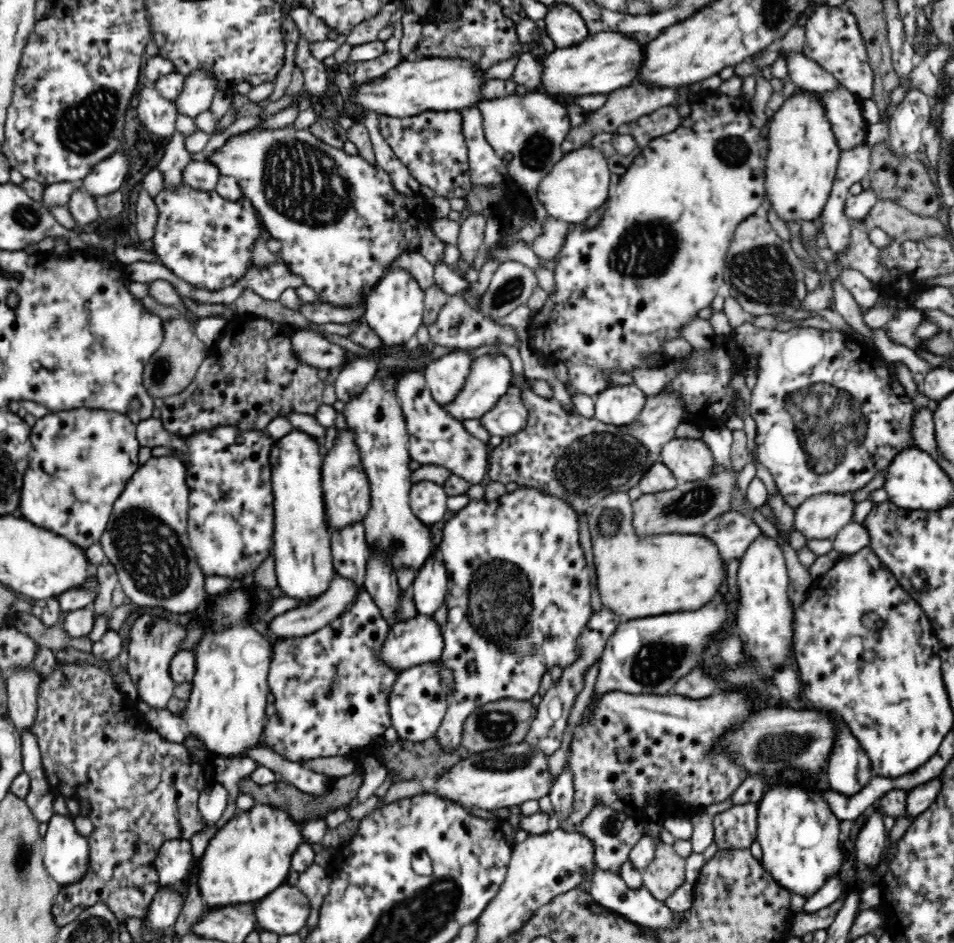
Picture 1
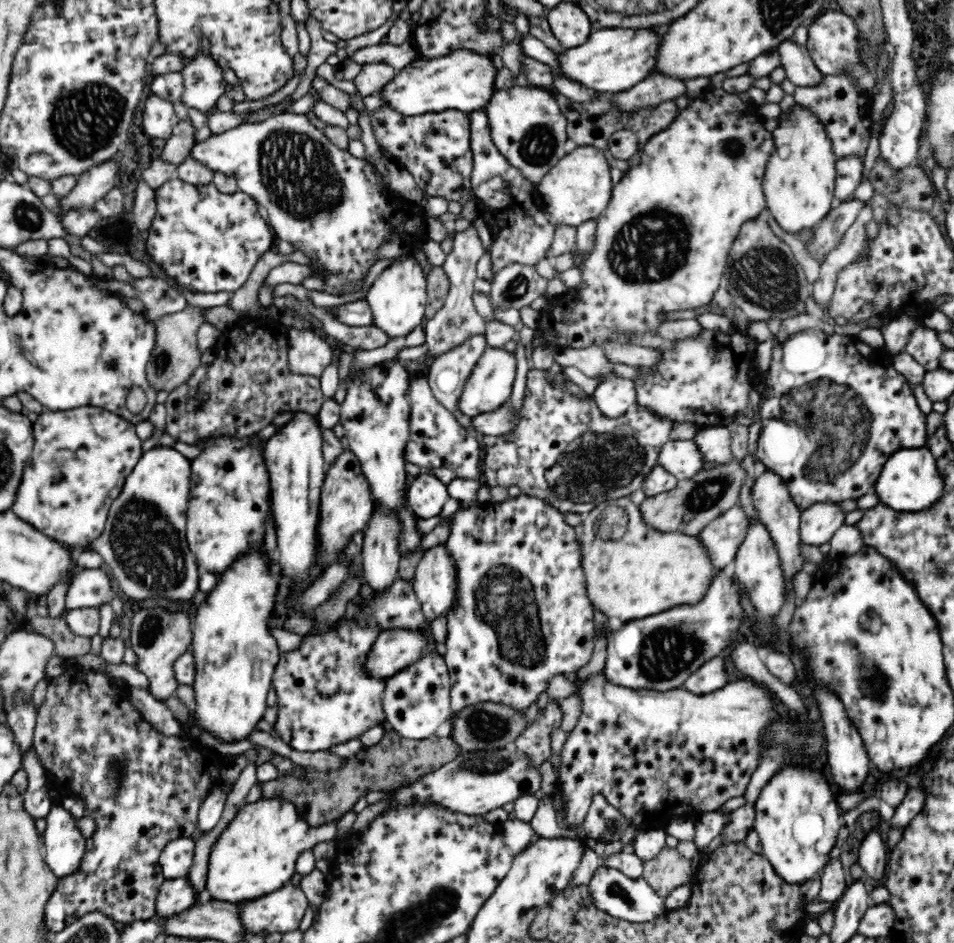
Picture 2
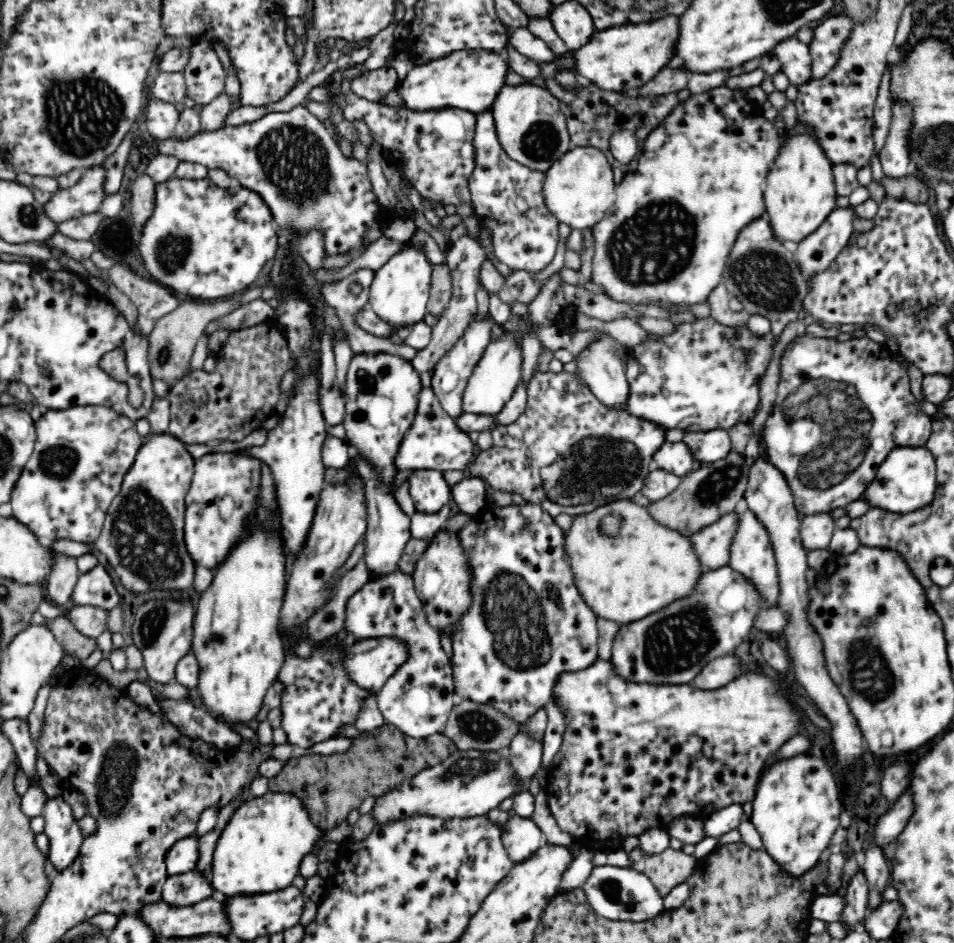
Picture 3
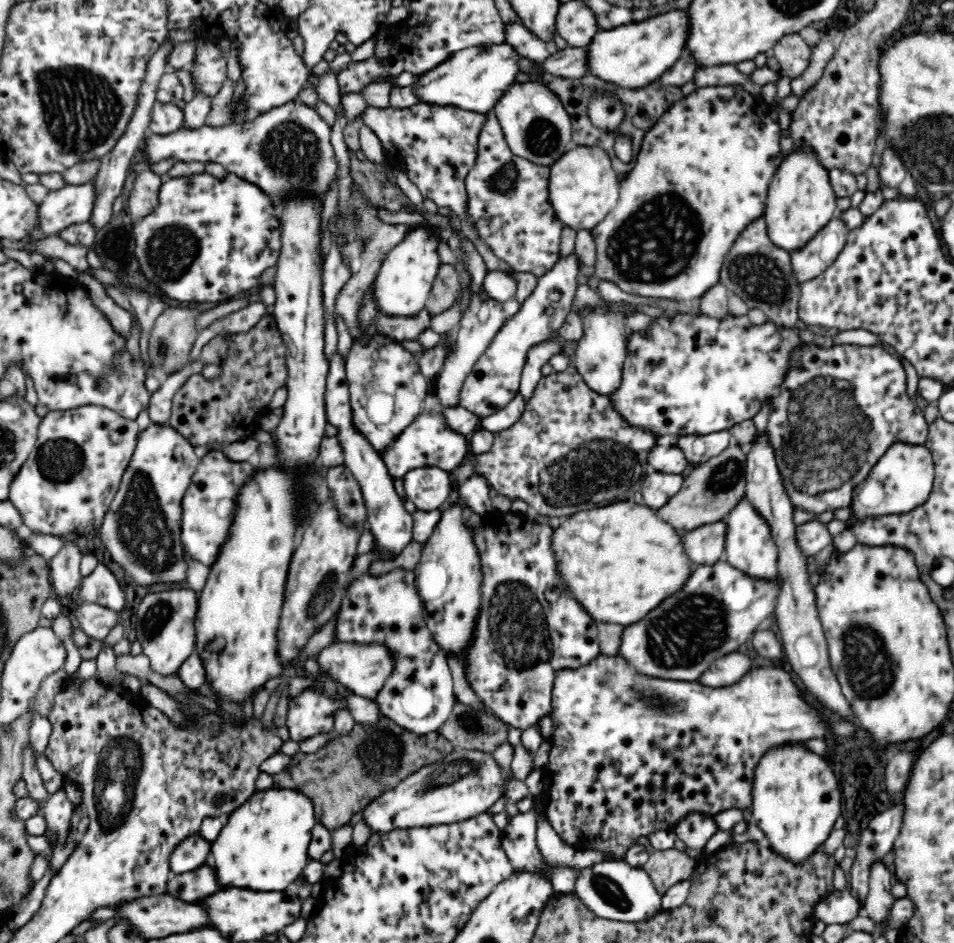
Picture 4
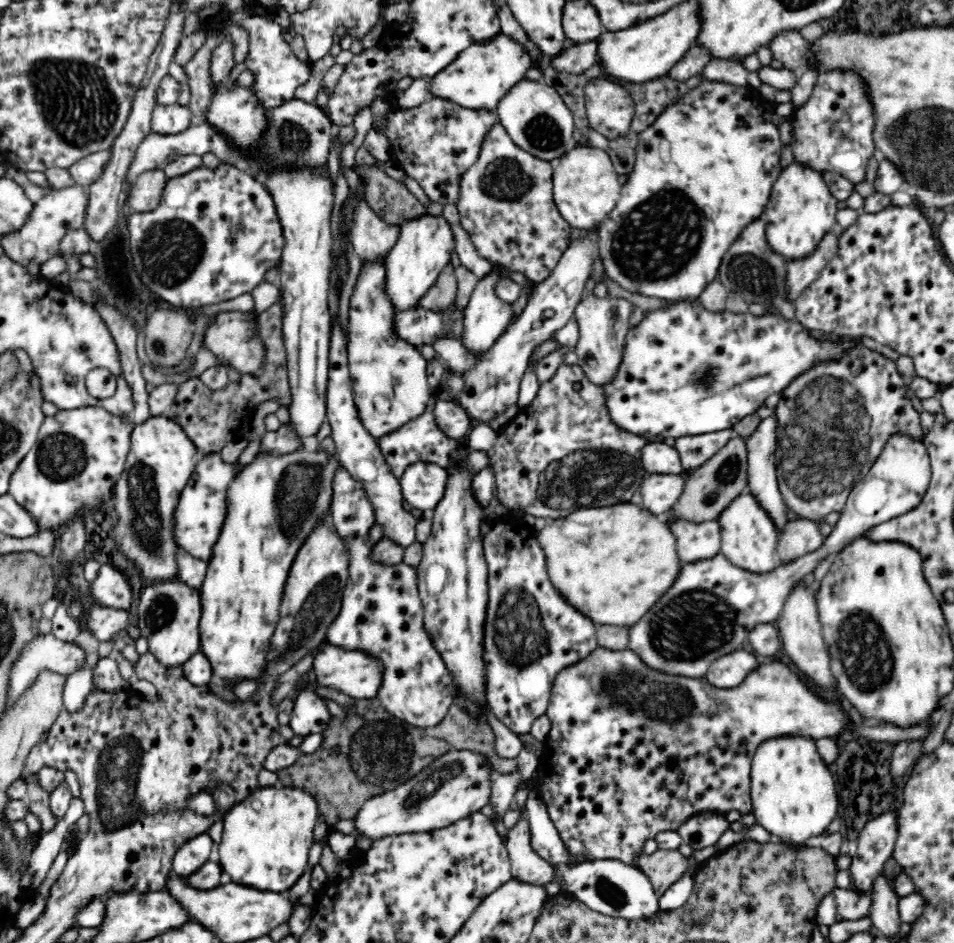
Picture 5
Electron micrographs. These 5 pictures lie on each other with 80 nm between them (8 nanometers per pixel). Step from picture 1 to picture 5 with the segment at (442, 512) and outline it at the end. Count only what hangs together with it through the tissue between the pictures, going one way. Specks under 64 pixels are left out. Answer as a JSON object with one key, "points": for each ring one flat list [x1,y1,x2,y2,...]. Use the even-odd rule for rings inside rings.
{"points":[[431,462,408,465,399,478,407,504,423,512,432,512,444,496,449,471]]}

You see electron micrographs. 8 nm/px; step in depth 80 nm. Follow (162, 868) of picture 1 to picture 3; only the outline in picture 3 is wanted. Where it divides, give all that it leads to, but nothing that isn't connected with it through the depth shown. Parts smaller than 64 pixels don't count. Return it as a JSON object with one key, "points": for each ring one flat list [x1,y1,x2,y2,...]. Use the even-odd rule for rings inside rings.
{"points":[[196,836,176,840,164,856,164,864,168,876,184,874,194,871,194,866,198,860,198,841]]}

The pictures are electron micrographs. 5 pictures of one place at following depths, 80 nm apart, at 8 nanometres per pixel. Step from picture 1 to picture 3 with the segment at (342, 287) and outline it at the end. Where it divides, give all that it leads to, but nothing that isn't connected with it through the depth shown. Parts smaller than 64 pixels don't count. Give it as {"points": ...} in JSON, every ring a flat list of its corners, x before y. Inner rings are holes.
{"points":[[296,106,292,108,290,112,270,112,266,114,260,120,256,122,250,122,250,124,240,124,238,126,225,126,220,127,218,130,213,131,200,131,198,134,195,134,193,137,183,141,176,141,176,139,168,140,159,140,159,154,160,155,174,155,178,160,184,162,196,162,203,164,204,166,210,168,220,168,222,171,228,173,228,176,236,178,240,183,240,186,246,188,247,190,252,190,256,194,260,195,264,204,268,205,270,213,272,213,272,219,285,230,286,237,284,240,287,240,290,236,291,238,298,236,306,236,312,228,315,228,317,231,320,231,323,236,323,251,325,256,336,256,339,254,351,253,352,251,359,251,359,255,364,253,365,250,369,247,365,243,365,234,374,226,374,224,386,225,386,217,384,213,384,207,378,202,378,197,374,193,373,186,368,178,368,169,366,167,366,161,358,160,353,156,346,156,341,148,338,146,338,142,334,140,334,136,328,132,328,130,322,125,323,122,320,121,314,114,311,114,305,106]]}

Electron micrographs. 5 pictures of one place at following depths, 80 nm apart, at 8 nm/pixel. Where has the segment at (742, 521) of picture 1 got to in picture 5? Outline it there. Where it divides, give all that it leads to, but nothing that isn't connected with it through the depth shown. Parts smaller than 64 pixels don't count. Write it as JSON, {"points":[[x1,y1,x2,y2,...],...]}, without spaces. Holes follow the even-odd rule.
{"points":[[718,520,704,523,670,523,676,537,678,557,685,564,710,560,721,553,722,529]]}

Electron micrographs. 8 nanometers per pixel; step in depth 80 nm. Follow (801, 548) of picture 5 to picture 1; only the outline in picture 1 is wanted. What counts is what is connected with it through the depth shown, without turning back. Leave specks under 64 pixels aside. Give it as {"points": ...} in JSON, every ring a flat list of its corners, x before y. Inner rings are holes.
{"points":[[820,492,808,496,794,509,795,528,808,540,834,538,853,522,854,510,858,502,853,499,854,492]]}

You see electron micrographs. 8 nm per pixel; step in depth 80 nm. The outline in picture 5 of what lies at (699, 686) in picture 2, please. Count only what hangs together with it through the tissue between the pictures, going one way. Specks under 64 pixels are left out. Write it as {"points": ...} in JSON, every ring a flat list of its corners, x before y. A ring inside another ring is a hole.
{"points":[[740,648,712,662,704,681,715,687,738,686,750,672,758,668,756,655]]}

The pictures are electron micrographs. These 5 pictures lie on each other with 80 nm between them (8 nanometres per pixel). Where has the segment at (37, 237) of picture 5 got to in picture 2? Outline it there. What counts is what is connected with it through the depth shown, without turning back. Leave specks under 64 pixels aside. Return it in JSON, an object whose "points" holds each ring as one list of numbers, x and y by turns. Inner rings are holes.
{"points":[[114,157,99,165,94,165,88,172,77,178,74,190,67,197,59,200,61,208,67,213,70,208,93,208,96,200,104,198,110,190,118,188,120,165]]}

